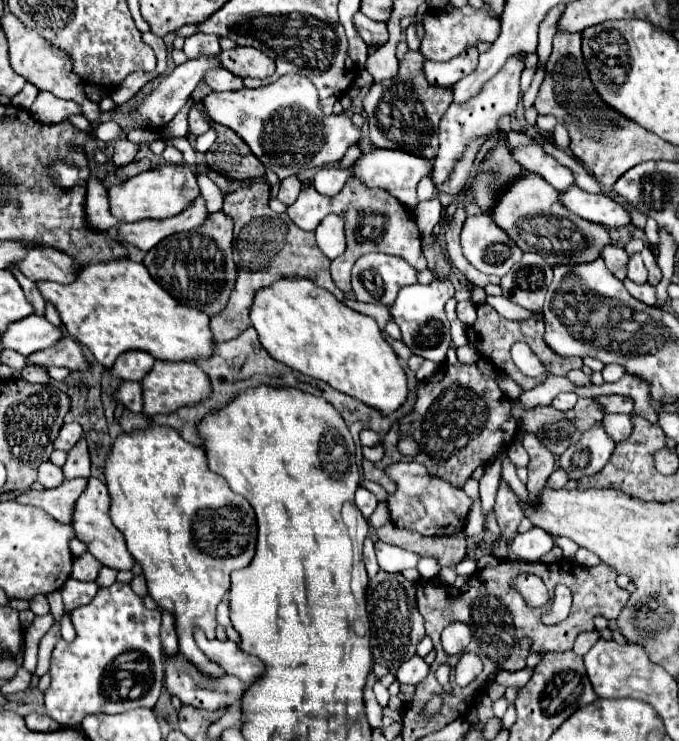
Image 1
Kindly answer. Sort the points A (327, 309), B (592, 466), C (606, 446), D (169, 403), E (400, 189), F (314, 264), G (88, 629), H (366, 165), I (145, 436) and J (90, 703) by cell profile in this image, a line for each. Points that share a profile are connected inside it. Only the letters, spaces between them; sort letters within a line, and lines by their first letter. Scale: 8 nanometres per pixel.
A
B C
D
E H
F
G J
I

